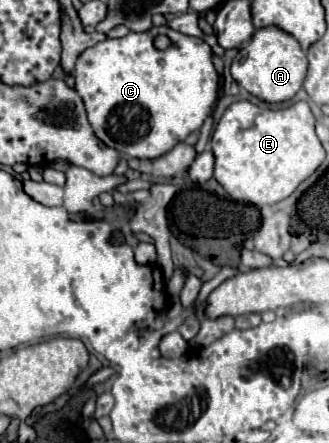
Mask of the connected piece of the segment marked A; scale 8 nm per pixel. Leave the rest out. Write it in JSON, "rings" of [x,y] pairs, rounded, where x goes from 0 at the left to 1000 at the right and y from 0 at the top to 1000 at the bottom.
{"rings":[[[845,61],[784,65],[766,88],[729,106],[705,138],[705,174],[717,187],[809,233],[863,233],[888,223],[918,196],[930,156],[936,138],[912,97]]]}

